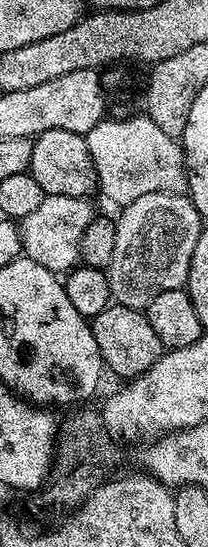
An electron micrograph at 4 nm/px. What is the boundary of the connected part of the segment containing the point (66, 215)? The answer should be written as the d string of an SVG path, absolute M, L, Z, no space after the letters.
M46 195L41 205L21 220L19 234L23 238L23 254L29 260L56 272L67 272L79 262L79 245L85 228L97 216L87 198Z

